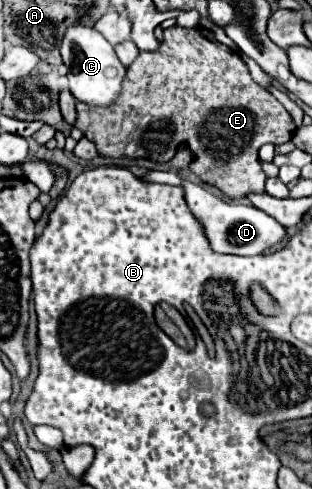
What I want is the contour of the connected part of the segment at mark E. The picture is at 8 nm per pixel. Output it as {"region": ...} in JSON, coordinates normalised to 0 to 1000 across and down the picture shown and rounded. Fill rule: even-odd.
{"region":[[[548,53],[535,61],[522,61],[522,86],[510,94],[510,102],[497,106],[465,106],[446,110],[446,119],[426,123],[426,131],[407,139],[394,176],[388,176],[388,192],[381,204],[362,217],[285,217],[266,209],[247,209],[247,245],[234,254],[240,262],[253,262],[266,270],[272,282],[285,282],[292,290],[304,290],[311,307],[324,319],[349,319],[349,323],[478,323],[490,331],[542,331],[554,323],[554,315],[567,311],[574,294],[599,294],[619,311],[619,331],[612,331],[612,348],[663,376],[702,384],[715,397],[728,397],[734,405],[779,405],[798,393],[843,393],[849,384],[849,352],[837,348],[837,331],[830,331],[830,303],[843,294],[907,294],[936,284],[949,268],[946,249],[926,237],[926,229],[888,209],[888,200],[875,192],[862,192],[837,172],[811,168],[798,139],[785,135],[785,127],[772,127],[772,119],[760,119],[760,110],[734,98],[721,98],[715,90],[670,82],[644,57],[574,57],[574,53]]]}

